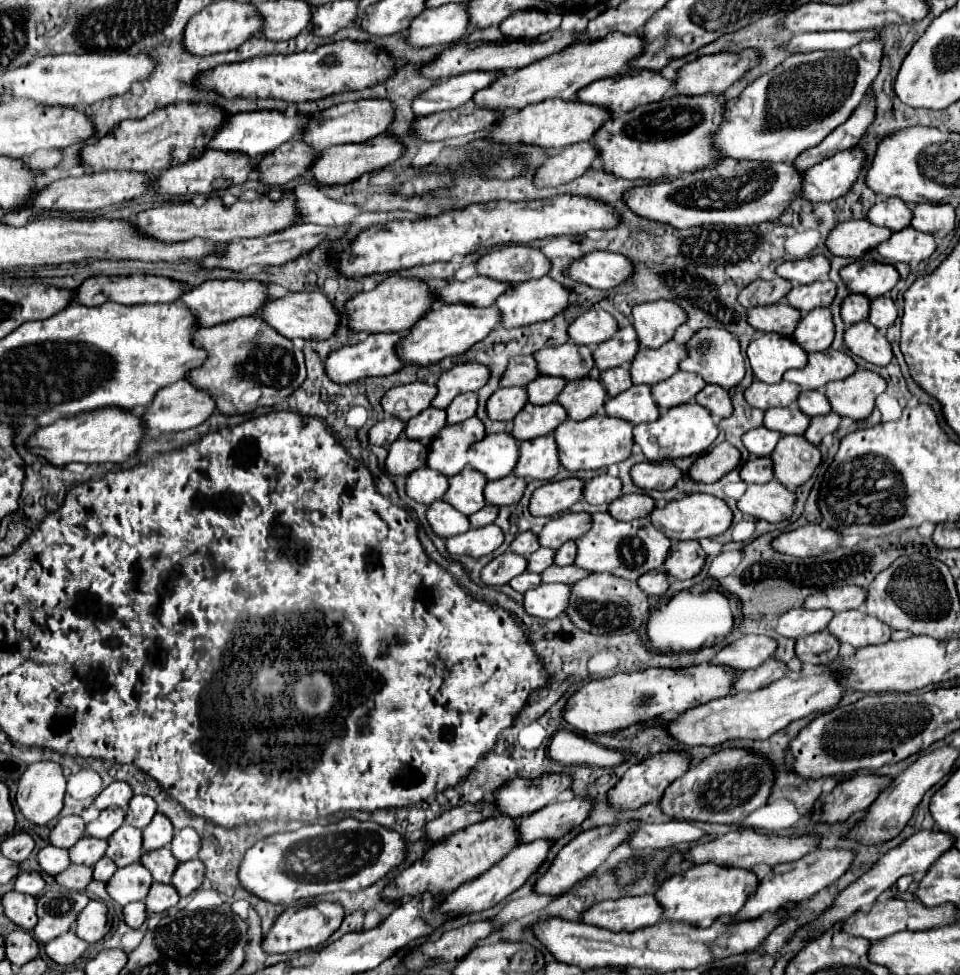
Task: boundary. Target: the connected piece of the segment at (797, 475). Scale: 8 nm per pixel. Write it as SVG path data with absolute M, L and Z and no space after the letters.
M783 435L769 459L773 461L775 479L793 491L813 475L821 463L821 453L805 437Z

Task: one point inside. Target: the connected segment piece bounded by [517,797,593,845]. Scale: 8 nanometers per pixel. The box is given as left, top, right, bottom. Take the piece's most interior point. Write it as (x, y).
(551, 823)

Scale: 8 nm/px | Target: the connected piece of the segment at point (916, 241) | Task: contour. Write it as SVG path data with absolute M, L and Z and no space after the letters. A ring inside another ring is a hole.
M905 227L893 233L885 243L879 243L877 253L887 261L919 263L929 259L935 247L937 245L931 235L925 235L913 227Z

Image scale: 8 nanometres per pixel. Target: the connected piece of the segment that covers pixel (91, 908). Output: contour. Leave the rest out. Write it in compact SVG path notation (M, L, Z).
M89 901L87 907L77 917L77 937L85 939L85 943L97 943L101 941L109 929L107 929L107 907L101 901Z

